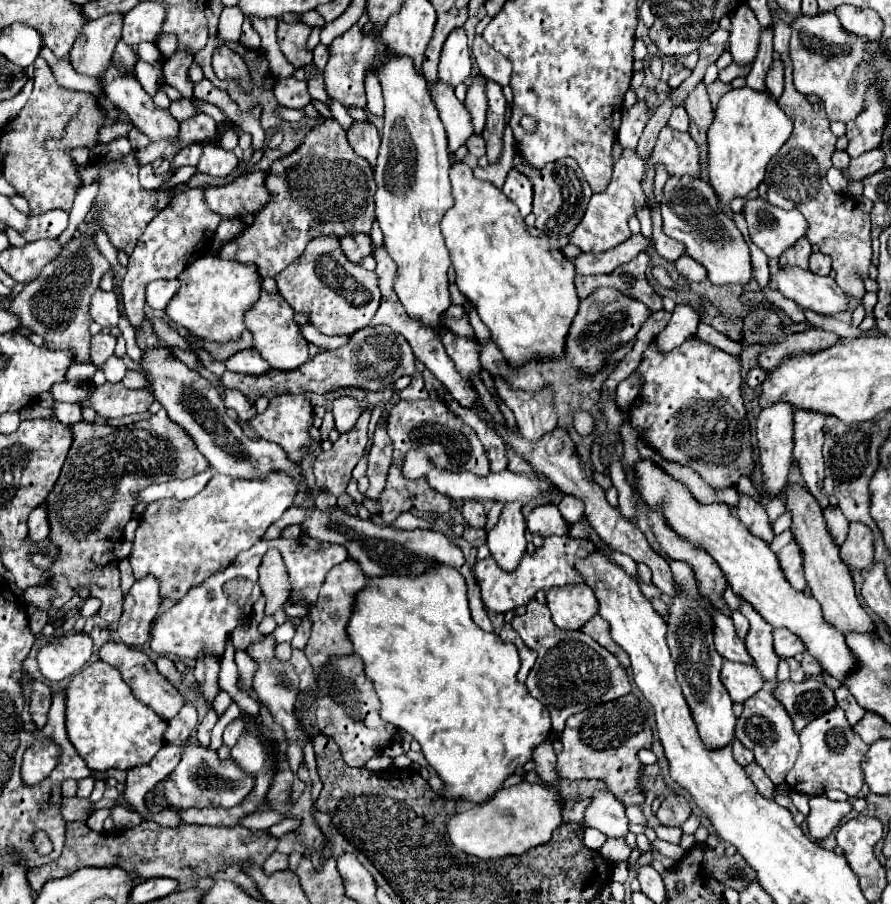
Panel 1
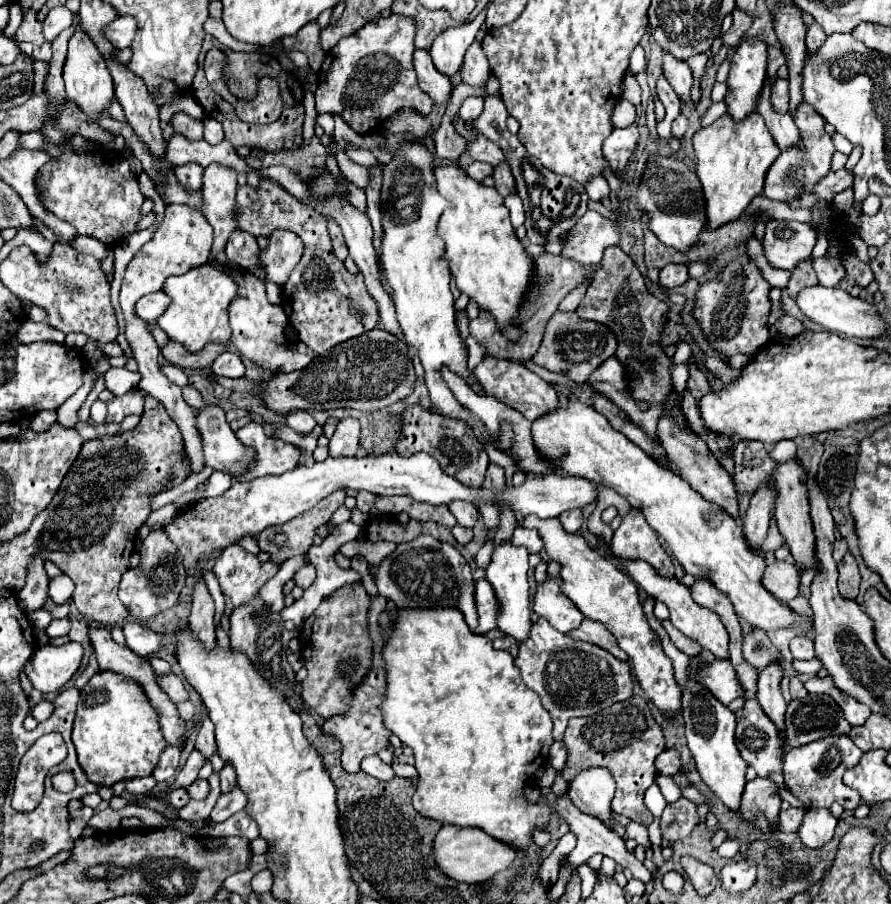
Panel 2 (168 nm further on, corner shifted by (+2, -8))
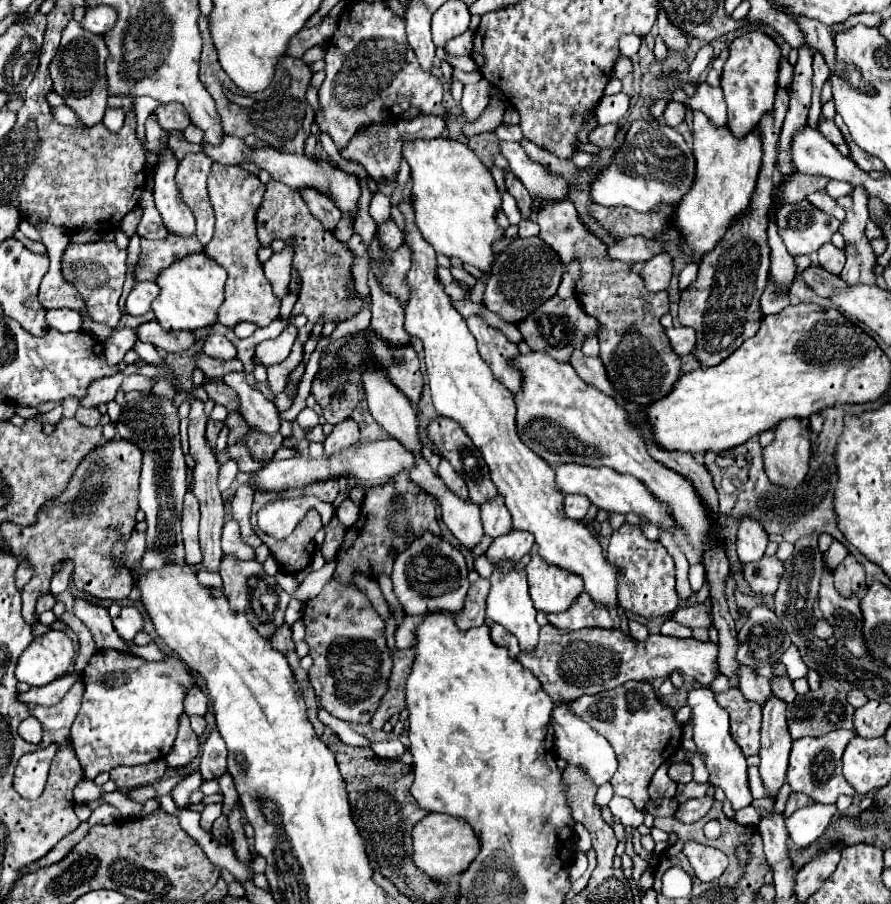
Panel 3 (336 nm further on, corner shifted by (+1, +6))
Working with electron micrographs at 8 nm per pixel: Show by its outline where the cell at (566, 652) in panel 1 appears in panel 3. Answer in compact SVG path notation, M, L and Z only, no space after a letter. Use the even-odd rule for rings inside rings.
M544 624L540 628L540 640L532 652L520 652L518 662L534 672L534 676L542 682L544 692L554 700L554 706L570 704L584 694L598 694L604 690L612 690L628 680L652 680L666 678L672 670L682 670L686 676L698 680L704 688L710 688L716 676L720 674L718 658L718 642L700 642L696 638L672 638L662 634L652 634L646 642L632 642L620 630L604 630L604 628L582 628L574 632L558 630L552 624Z

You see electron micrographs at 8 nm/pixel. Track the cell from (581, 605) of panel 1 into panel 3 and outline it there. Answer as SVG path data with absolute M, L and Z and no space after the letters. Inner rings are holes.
M532 550L532 560L526 564L526 572L534 606L548 614L568 610L584 590L580 576L544 562L536 550Z

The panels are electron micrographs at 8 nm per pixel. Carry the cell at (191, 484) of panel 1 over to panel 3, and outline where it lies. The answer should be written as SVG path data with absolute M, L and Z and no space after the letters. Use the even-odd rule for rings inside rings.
M228 460L226 464L222 464L220 476L218 476L218 488L220 488L220 492L224 492L224 490L230 488L232 480L236 478L236 474L238 474L238 466L236 466L234 460Z

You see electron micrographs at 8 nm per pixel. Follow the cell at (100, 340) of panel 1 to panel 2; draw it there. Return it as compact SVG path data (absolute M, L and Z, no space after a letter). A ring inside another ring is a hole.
M87 360L87 364L89 364L89 368L87 368L87 372L85 372L83 388L79 388L79 392L75 392L71 398L67 398L67 400L57 408L57 422L63 424L63 428L75 428L75 424L79 422L77 412L79 412L81 404L85 402L87 394L89 394L91 388L93 388L93 376L95 376L93 364L97 364L97 360Z

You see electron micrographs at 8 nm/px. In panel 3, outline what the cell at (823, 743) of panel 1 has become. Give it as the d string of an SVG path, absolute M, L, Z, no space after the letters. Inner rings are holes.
M832 730L826 736L794 740L790 752L790 764L788 764L790 788L794 792L802 792L810 796L814 802L824 802L824 804L834 804L840 794L854 796L856 792L852 790L852 786L842 774L842 754L854 736L856 736L854 730Z

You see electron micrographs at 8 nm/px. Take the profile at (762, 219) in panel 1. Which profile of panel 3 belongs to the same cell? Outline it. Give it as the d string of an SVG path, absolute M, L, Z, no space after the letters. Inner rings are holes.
M808 200L780 206L780 210L776 210L776 224L792 256L818 252L840 226L836 218L820 212Z

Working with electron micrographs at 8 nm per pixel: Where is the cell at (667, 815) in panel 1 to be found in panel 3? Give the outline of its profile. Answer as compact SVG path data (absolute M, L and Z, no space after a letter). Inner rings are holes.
M710 796L690 798L690 800L682 802L682 804L678 804L674 816L676 816L676 820L680 820L680 822L684 822L684 824L696 822L696 820L700 820L700 818L706 816L706 812L710 810L712 802L714 802L714 798L710 798Z

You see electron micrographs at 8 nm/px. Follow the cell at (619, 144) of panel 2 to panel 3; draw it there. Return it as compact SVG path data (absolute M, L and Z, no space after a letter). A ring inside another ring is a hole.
M606 124L606 126L596 126L592 132L590 132L590 142L600 146L600 148L608 148L614 144L616 140L616 134L618 134L620 126L618 124Z

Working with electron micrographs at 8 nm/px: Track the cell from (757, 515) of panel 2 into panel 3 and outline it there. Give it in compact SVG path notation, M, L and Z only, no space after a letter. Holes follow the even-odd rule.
M744 516L740 520L736 534L736 552L740 562L748 564L760 560L764 556L766 544L768 544L768 534L762 528L762 524L752 516Z

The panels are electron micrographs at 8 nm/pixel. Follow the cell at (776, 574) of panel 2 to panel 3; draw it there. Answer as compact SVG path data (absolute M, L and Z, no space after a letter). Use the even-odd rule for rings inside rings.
M764 556L760 558L760 562L746 564L742 572L752 590L760 594L774 594L784 574L784 566L776 556Z

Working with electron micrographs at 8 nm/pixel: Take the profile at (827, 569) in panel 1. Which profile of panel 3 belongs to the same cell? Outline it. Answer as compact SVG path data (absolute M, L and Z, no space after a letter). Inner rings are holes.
M792 418L780 422L774 432L774 442L764 448L766 476L784 490L796 490L808 474L812 454L810 430Z

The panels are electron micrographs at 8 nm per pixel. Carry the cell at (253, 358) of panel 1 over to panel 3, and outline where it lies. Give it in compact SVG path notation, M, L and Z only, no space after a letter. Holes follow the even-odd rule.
M212 334L206 342L204 342L204 354L208 354L210 358L220 358L220 360L234 360L236 358L236 346L220 334Z

